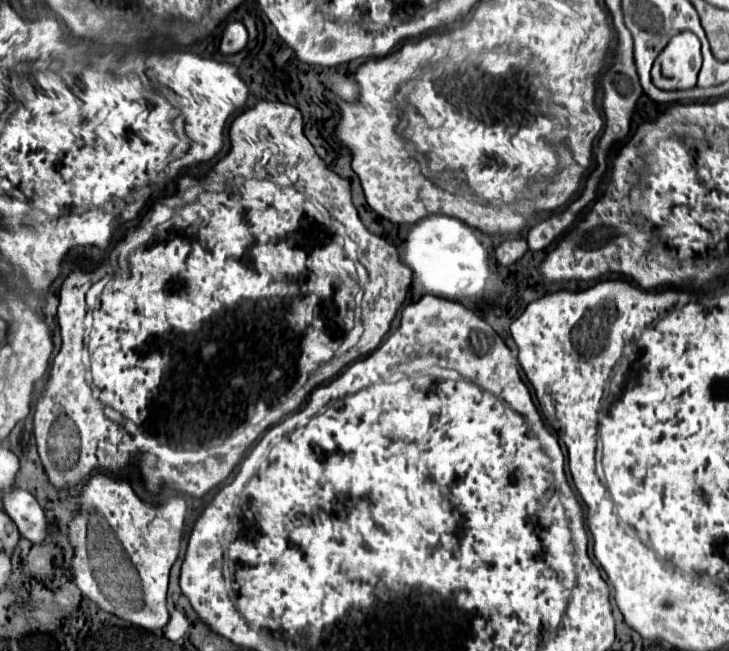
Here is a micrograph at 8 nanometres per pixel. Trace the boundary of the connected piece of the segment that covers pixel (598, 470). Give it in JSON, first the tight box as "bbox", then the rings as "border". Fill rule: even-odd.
{"bbox":[595,428,609,492],"border":[[[599,428],[597,432],[597,444],[595,444],[595,474],[599,476],[601,484],[605,486],[605,492],[609,492],[609,490],[607,490],[607,478],[605,478],[605,470],[603,470],[603,444],[601,444],[601,438],[599,438]]]}

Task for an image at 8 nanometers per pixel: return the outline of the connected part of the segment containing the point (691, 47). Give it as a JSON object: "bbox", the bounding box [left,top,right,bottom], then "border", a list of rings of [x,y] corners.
{"bbox":[651,30,701,88],"border":[[[683,30],[675,34],[663,48],[661,56],[653,62],[651,78],[657,88],[691,88],[697,84],[697,74],[701,68],[701,42],[699,38]]]}

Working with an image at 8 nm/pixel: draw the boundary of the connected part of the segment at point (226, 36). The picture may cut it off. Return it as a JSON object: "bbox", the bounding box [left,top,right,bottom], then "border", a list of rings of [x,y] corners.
{"bbox":[219,20,247,54],"border":[[[237,20],[229,22],[225,26],[223,36],[221,36],[221,44],[219,44],[221,52],[223,54],[235,54],[235,52],[243,50],[245,44],[247,44],[247,30],[245,30],[245,26],[241,22],[237,22]]]}

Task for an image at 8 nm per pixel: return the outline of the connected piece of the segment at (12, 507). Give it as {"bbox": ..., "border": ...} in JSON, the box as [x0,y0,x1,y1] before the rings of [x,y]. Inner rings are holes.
{"bbox":[3,486,47,542],"border":[[[13,486],[3,494],[3,508],[17,524],[21,536],[33,542],[41,542],[47,536],[47,520],[45,514],[31,492],[25,488]]]}

